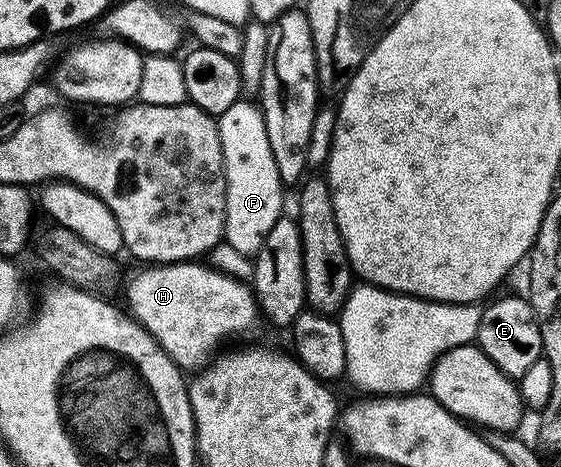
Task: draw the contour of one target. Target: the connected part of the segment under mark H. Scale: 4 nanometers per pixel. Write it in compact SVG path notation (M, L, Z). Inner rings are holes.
M203 263L151 265L125 281L130 316L184 371L202 370L222 341L249 332L261 317L252 286L246 280L220 273L210 264L199 264Z

